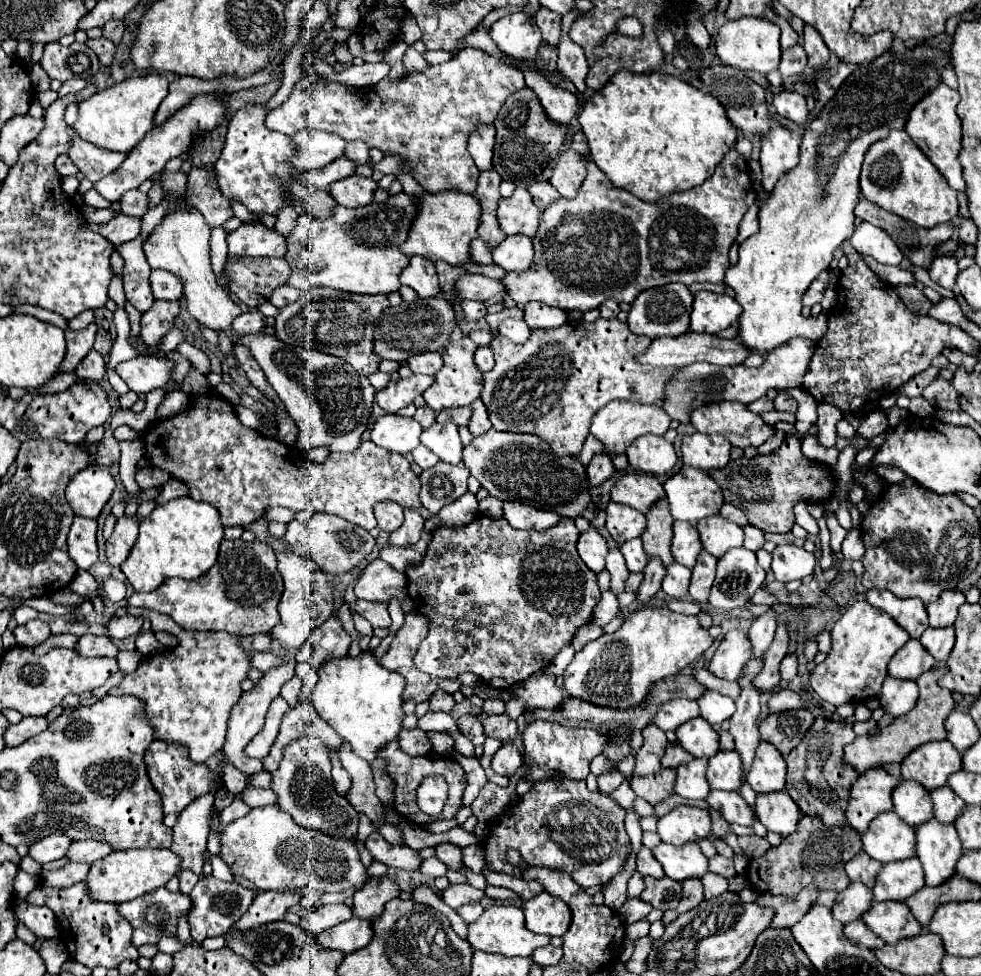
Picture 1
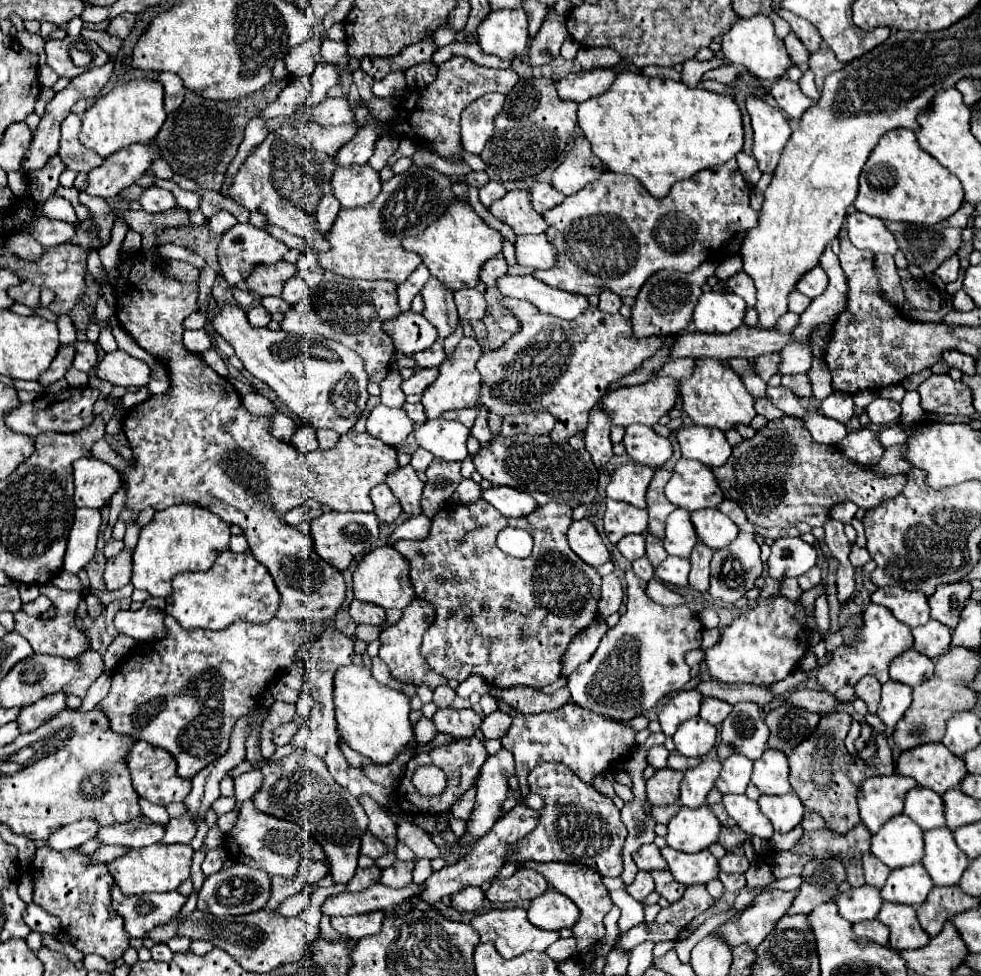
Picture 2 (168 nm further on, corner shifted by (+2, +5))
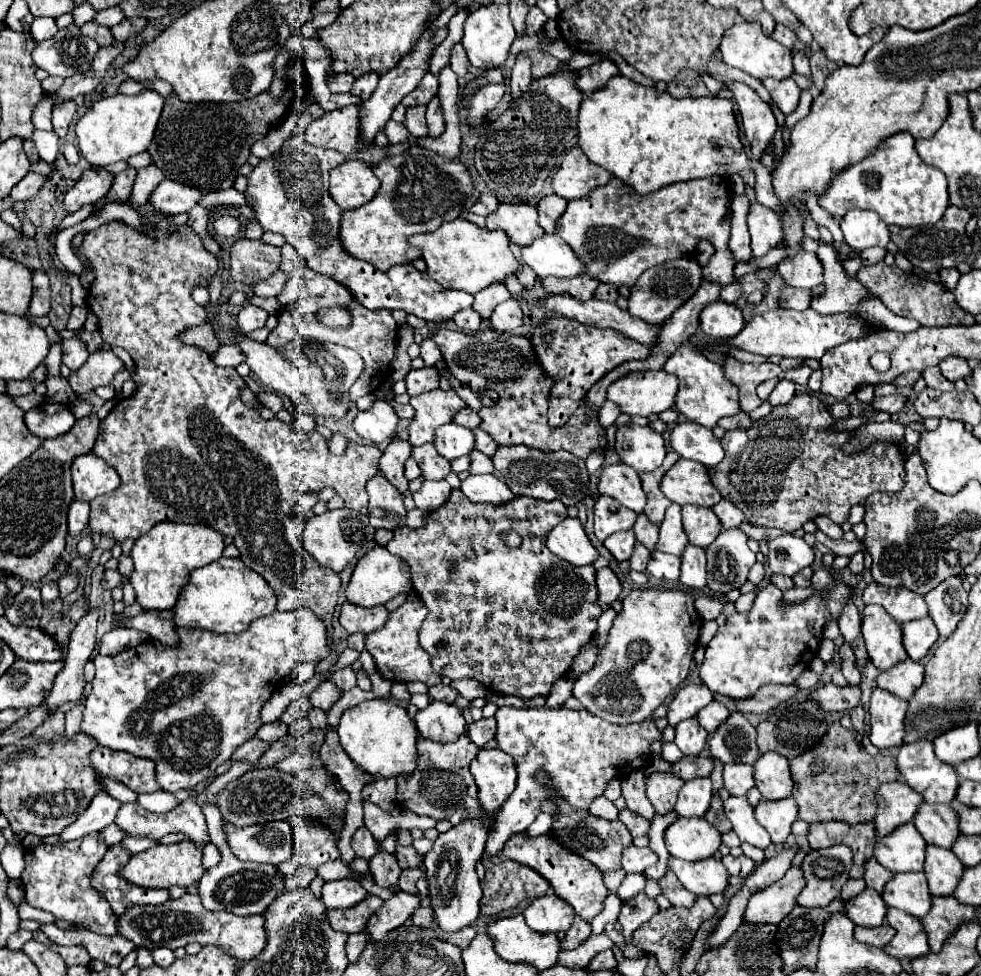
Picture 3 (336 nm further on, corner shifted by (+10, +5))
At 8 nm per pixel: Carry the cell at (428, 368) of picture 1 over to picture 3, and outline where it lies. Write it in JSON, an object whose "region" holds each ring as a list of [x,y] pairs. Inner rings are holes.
{"region":[[[424,340],[422,344],[420,344],[420,358],[424,360],[424,364],[426,366],[436,366],[436,362],[440,362],[440,350],[438,350],[438,346],[436,346],[436,342],[434,340]]]}

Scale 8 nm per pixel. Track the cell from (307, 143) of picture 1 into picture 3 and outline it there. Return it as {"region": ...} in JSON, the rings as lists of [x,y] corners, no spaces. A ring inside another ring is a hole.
{"region":[[[346,106],[326,112],[306,128],[306,142],[320,148],[332,148],[344,156],[354,156],[364,146],[358,136],[358,106]]]}

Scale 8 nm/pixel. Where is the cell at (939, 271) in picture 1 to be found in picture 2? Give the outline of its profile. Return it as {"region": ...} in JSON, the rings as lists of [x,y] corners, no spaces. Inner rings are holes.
{"region":[[[954,256],[954,258],[948,258],[946,262],[942,262],[942,266],[938,266],[936,276],[940,276],[940,280],[944,284],[950,284],[950,282],[954,282],[958,278],[958,270],[960,270],[958,256]]]}

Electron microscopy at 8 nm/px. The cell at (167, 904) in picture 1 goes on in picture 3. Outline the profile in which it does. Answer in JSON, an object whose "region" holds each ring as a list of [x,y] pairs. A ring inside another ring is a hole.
{"region":[[[114,844],[108,848],[106,856],[98,864],[92,874],[92,886],[104,894],[110,902],[116,916],[122,916],[130,906],[148,906],[148,904],[164,904],[170,900],[168,890],[148,890],[134,884],[128,884],[120,878],[120,868],[130,860],[130,854]]]}

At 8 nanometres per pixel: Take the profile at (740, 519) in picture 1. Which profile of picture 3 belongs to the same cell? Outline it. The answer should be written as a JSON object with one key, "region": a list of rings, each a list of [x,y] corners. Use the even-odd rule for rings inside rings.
{"region":[[[724,498],[712,510],[720,518],[724,528],[738,528],[742,524],[742,520],[744,520],[744,514],[730,500],[724,500]]]}

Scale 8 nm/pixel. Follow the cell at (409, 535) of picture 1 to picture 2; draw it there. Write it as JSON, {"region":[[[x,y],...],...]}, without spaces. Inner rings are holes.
{"region":[[[400,466],[392,474],[388,474],[386,484],[390,486],[390,490],[400,500],[404,512],[410,512],[410,514],[422,512],[420,510],[420,496],[422,496],[424,484],[412,466]]]}

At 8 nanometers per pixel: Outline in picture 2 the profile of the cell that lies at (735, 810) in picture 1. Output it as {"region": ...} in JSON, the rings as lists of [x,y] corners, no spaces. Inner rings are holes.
{"region":[[[724,794],[722,798],[722,804],[726,806],[728,814],[736,820],[736,824],[748,832],[750,836],[758,836],[762,840],[770,840],[774,830],[772,830],[772,824],[770,820],[760,812],[760,806],[758,802],[750,800],[748,796],[744,794]]]}

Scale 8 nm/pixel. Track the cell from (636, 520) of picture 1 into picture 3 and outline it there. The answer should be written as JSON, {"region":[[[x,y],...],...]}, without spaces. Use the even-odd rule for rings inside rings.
{"region":[[[600,496],[594,508],[594,532],[600,542],[604,542],[610,534],[620,530],[630,530],[636,522],[636,512],[624,508],[618,500],[610,496]]]}

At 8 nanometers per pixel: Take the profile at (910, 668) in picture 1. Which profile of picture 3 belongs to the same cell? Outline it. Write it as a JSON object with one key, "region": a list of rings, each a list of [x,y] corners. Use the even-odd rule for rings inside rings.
{"region":[[[906,658],[904,662],[892,666],[890,670],[880,672],[876,682],[880,688],[908,700],[920,688],[922,680],[924,680],[924,666],[920,662]]]}

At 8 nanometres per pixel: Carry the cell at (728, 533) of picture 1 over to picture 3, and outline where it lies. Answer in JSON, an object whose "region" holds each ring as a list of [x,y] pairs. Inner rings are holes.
{"region":[[[682,506],[682,520],[684,520],[684,532],[690,538],[690,544],[708,548],[716,536],[722,532],[722,524],[718,522],[718,516],[710,508]]]}

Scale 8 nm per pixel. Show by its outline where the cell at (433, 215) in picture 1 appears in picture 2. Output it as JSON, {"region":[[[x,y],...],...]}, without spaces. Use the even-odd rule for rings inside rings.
{"region":[[[460,200],[452,202],[448,212],[434,222],[434,226],[428,226],[422,234],[410,236],[402,242],[402,246],[410,252],[416,252],[422,256],[422,262],[428,266],[430,274],[438,278],[446,288],[450,290],[462,290],[462,288],[476,288],[480,282],[480,268],[494,256],[502,252],[502,234],[490,228],[474,210],[470,204],[462,204]]]}

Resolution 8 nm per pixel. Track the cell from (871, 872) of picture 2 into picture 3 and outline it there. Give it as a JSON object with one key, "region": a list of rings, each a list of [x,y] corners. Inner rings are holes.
{"region":[[[870,858],[870,862],[866,862],[866,872],[864,872],[864,880],[866,880],[866,886],[876,890],[876,892],[882,892],[884,884],[892,878],[892,872],[882,868],[876,858]]]}

